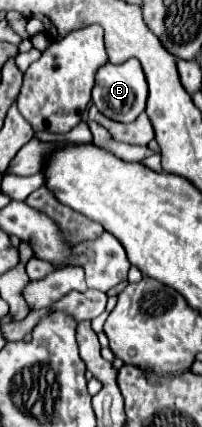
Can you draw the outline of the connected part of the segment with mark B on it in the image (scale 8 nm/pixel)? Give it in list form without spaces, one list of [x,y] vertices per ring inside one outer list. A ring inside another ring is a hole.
[[[128,60],[124,64],[106,64],[96,74],[96,86],[92,90],[94,106],[110,120],[116,122],[134,122],[146,110],[148,84],[138,60]]]

